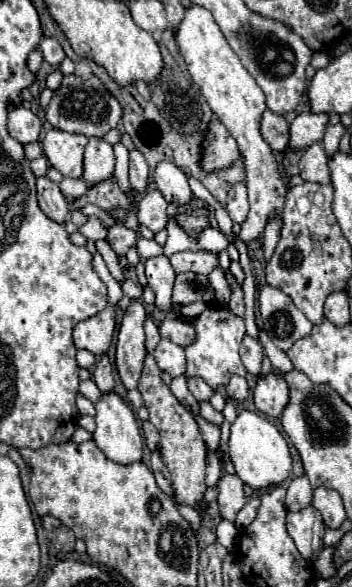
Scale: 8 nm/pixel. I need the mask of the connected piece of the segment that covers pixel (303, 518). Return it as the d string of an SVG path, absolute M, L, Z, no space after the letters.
M304 507L302 511L288 512L288 533L292 535L298 551L302 553L304 559L312 561L314 557L314 547L312 547L312 541L314 541L314 524L324 524L321 514L312 507Z

